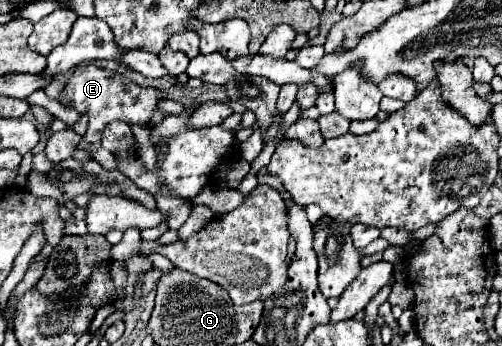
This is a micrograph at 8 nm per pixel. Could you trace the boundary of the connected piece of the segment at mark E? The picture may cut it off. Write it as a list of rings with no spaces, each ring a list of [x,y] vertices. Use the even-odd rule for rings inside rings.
[[[79,65],[73,75],[69,77],[65,89],[59,95],[59,103],[63,107],[67,107],[71,101],[71,107],[81,113],[81,115],[89,115],[89,127],[87,133],[81,137],[79,141],[79,149],[83,151],[97,151],[101,147],[101,137],[103,131],[107,127],[107,123],[111,121],[123,121],[129,125],[151,125],[151,115],[157,109],[157,103],[163,101],[167,95],[167,91],[163,89],[155,89],[155,87],[139,87],[137,83],[133,83],[129,77],[95,67],[95,65]]]

